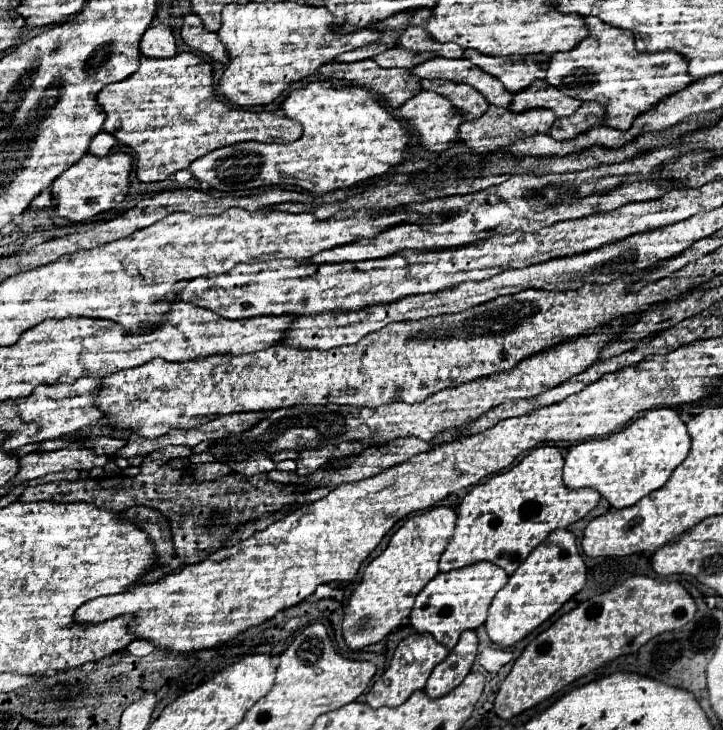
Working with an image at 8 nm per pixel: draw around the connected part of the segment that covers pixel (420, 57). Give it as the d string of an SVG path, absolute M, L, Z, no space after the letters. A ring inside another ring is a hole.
M391 48L381 52L379 56L373 58L381 68L415 68L423 62L429 60L427 54L419 54L413 50L401 50L401 48Z

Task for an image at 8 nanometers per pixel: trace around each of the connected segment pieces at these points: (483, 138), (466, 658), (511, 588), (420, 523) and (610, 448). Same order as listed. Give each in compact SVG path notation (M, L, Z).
M491 106L481 118L471 120L471 122L465 122L465 124L459 128L459 138L461 138L475 154L487 156L487 154L491 154L491 152L497 152L497 150L501 150L501 148L511 146L511 144L517 142L517 140L525 140L525 138L535 136L535 134L547 134L555 120L557 120L557 116L555 116L551 110L545 110L545 108L533 108L533 110L529 110L529 112L515 114L515 112L507 110L507 108Z
M465 630L457 646L449 652L449 656L431 672L425 694L429 698L441 698L449 690L457 688L463 682L463 678L471 672L475 656L477 656L477 634L473 630Z
M553 530L527 560L509 576L509 582L497 592L485 628L493 644L503 648L513 646L551 618L569 598L573 598L587 580L585 562L577 550L575 536L569 530Z
M437 506L423 514L409 518L391 538L389 546L367 564L361 584L351 594L345 618L343 638L351 650L361 650L369 644L381 642L391 630L399 628L409 616L415 596L433 580L439 572L439 556L445 550L449 536L453 534L457 514L453 508Z
M653 408L621 432L571 446L565 458L563 482L569 490L593 488L613 508L621 510L633 506L645 494L659 490L673 470L685 460L689 448L691 438L679 414L673 408Z

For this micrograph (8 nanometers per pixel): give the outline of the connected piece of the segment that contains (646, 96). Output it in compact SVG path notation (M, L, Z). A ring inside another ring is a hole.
M595 16L585 18L589 24L589 36L573 48L573 52L559 52L551 56L547 82L561 88L567 96L583 102L599 102L607 108L607 126L617 130L629 130L637 116L657 106L663 98L681 92L693 84L695 78L687 74L687 58L677 52L653 52L643 54L635 48L633 32L601 22Z

